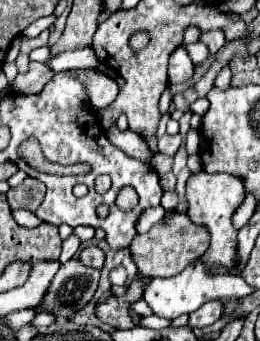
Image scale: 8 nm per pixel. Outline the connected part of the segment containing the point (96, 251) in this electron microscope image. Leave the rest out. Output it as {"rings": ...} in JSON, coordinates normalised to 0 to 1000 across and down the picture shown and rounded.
{"rings":[[[331,721],[308,739],[308,768],[323,780],[354,780],[354,786],[385,792],[392,774],[400,774],[400,739],[392,739],[392,727],[377,727],[377,721]]]}

